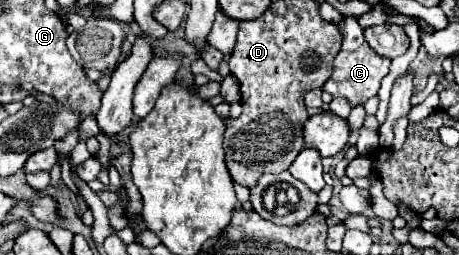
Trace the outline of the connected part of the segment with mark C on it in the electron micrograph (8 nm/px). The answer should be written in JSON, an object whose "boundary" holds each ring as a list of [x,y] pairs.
{"boundary":[[[345,16],[339,22],[339,30],[343,30],[343,46],[341,46],[339,54],[335,56],[333,76],[323,84],[321,90],[329,92],[331,96],[339,96],[339,98],[349,100],[351,106],[359,106],[377,94],[381,80],[389,74],[391,60],[381,58],[379,54],[371,52],[371,46],[367,44],[367,40],[363,36],[363,28],[359,28],[359,22],[355,20],[355,16]]]}

